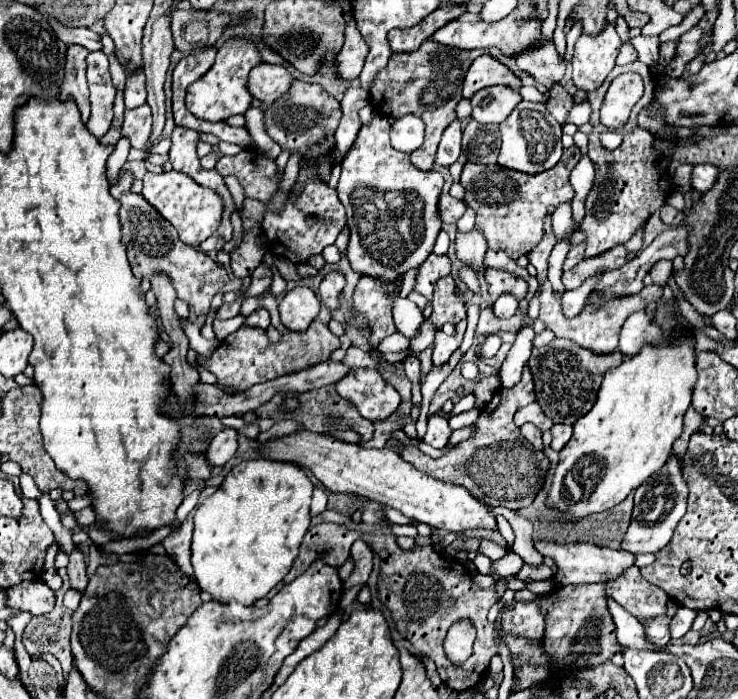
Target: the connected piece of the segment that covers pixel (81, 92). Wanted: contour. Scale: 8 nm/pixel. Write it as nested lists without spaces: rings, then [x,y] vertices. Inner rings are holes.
[[[72,44],[66,52],[66,70],[64,70],[64,84],[60,86],[60,96],[66,100],[68,96],[74,98],[78,110],[82,114],[82,122],[90,116],[90,102],[88,102],[88,84],[86,84],[86,56],[88,48]]]

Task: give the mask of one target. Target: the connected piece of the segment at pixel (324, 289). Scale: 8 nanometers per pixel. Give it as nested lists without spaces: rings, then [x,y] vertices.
[[[328,272],[322,282],[320,282],[320,298],[322,302],[332,310],[332,308],[338,308],[338,294],[342,292],[342,288],[346,286],[346,278],[342,272]]]

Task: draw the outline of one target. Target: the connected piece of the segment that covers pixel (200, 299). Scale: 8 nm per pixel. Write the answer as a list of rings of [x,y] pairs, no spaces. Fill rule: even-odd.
[[[120,172],[120,176],[110,184],[110,194],[120,200],[120,224],[122,224],[122,244],[128,250],[128,262],[138,280],[152,280],[152,272],[164,272],[172,280],[178,298],[184,300],[196,314],[208,314],[214,294],[228,282],[228,272],[212,260],[202,250],[188,246],[176,234],[176,228],[164,220],[154,208],[146,204],[142,194],[132,192],[134,176],[130,172]]]

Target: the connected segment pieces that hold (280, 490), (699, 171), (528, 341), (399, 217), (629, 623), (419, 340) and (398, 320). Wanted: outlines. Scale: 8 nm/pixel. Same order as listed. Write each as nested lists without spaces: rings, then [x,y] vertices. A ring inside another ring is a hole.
[[[256,458],[256,460],[244,460],[240,464],[236,464],[226,476],[224,476],[224,482],[220,484],[220,488],[210,496],[206,498],[200,508],[196,510],[194,514],[194,538],[192,538],[192,566],[194,566],[194,576],[196,576],[196,582],[200,586],[202,592],[208,592],[212,594],[212,600],[220,600],[220,602],[226,602],[226,604],[242,604],[242,606],[250,606],[254,600],[258,598],[264,598],[278,582],[282,582],[282,578],[288,574],[288,570],[292,568],[292,562],[294,558],[298,556],[298,548],[302,544],[302,538],[310,526],[310,498],[312,498],[312,490],[314,490],[314,484],[312,480],[304,474],[304,470],[298,466],[298,464],[292,464],[292,462],[274,462],[274,460],[266,460],[266,458]]]
[[[696,164],[692,170],[692,188],[706,192],[708,188],[712,188],[718,174],[720,170],[714,164]]]
[[[524,326],[516,334],[516,340],[514,340],[514,344],[512,344],[502,368],[500,368],[502,388],[512,388],[520,380],[522,370],[532,356],[532,338],[534,338],[534,328],[532,326]]]
[[[376,114],[370,124],[364,124],[360,128],[360,134],[358,134],[354,146],[342,160],[342,176],[340,176],[340,182],[336,188],[342,204],[346,206],[348,228],[352,232],[346,256],[354,270],[358,270],[360,274],[378,276],[380,280],[394,280],[396,276],[408,272],[410,268],[418,268],[432,254],[432,248],[436,244],[440,224],[442,224],[440,216],[438,216],[442,174],[436,170],[418,170],[410,162],[410,154],[396,152],[388,140],[390,128],[392,128],[392,124],[388,122],[388,118],[380,116],[380,114]],[[374,190],[384,192],[384,198],[380,198],[380,202],[374,198]]]
[[[608,596],[608,610],[616,624],[616,638],[620,644],[624,644],[628,648],[636,648],[636,650],[660,650],[660,648],[656,648],[656,644],[646,642],[644,628],[638,622],[638,618],[634,618],[620,604],[610,600],[610,596]]]
[[[424,322],[420,332],[410,340],[410,350],[420,354],[422,350],[426,350],[432,342],[434,342],[434,334],[436,334],[436,328],[430,324],[430,322]]]
[[[394,300],[392,314],[394,314],[394,324],[398,332],[402,332],[406,338],[412,338],[420,328],[420,324],[424,322],[422,310],[410,300]]]

